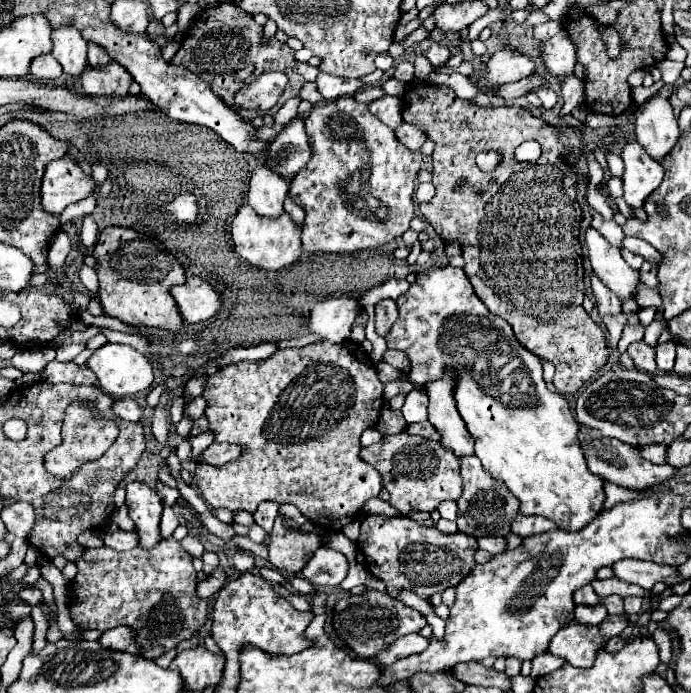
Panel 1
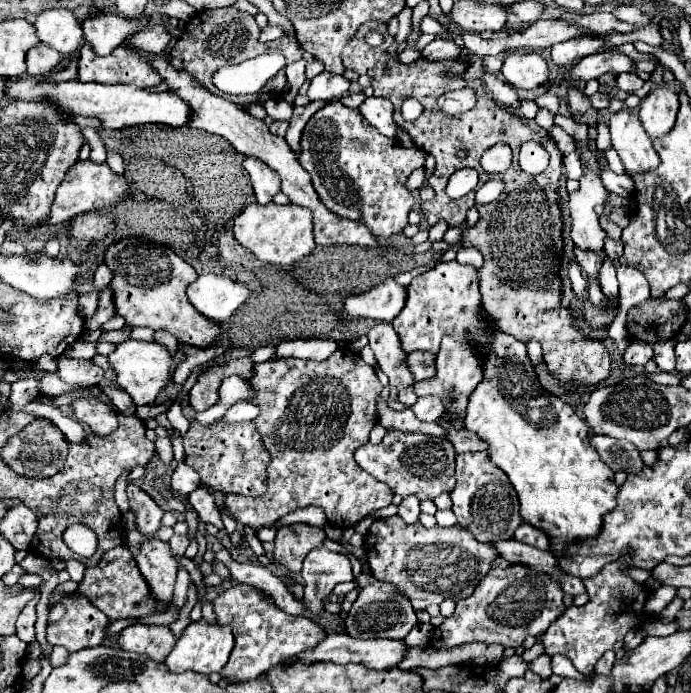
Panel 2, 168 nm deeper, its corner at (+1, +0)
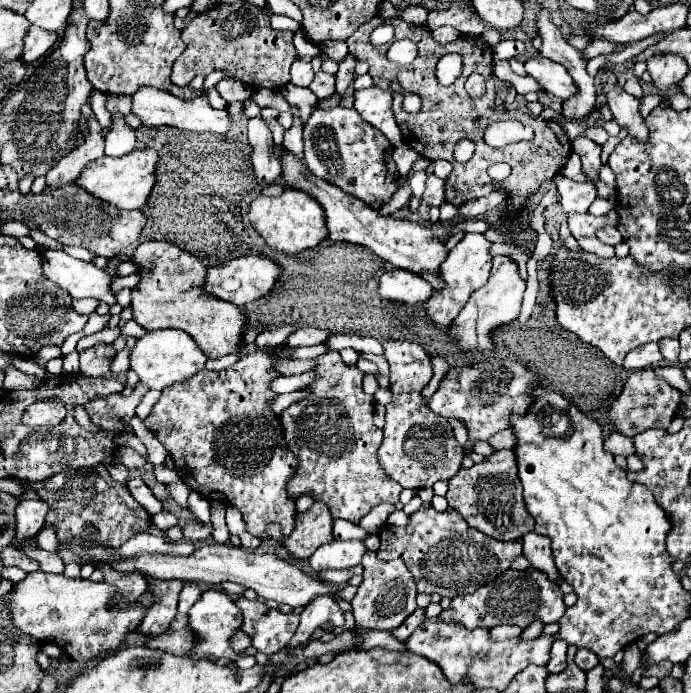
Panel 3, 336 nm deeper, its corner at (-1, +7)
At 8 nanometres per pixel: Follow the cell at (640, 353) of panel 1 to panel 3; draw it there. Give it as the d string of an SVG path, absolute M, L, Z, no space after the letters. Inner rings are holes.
M648 343L644 347L632 349L624 359L624 367L628 367L628 369L648 369L648 367L658 365L660 361L662 361L662 355L658 351L658 343Z

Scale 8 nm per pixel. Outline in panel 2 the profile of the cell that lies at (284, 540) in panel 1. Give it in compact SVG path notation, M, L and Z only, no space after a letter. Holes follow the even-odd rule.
M292 524L280 528L274 538L274 560L290 572L300 572L306 554L322 546L326 534L322 528L308 524Z

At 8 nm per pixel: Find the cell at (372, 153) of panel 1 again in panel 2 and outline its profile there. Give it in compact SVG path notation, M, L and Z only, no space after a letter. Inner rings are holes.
M338 100L328 102L322 110L318 110L310 118L310 122L304 126L300 146L302 146L300 164L306 172L310 172L312 184L328 210L332 210L342 218L366 224L378 238L390 238L404 230L404 226L408 224L408 212L414 204L412 194L406 190L406 180L416 168L424 166L426 154L422 154L422 150L402 148L396 140L378 134L378 130L374 130L362 118L362 114L342 106Z

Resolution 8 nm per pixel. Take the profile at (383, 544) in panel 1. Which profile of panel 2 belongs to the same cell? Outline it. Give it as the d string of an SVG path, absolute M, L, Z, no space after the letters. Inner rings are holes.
M400 516L376 520L364 542L368 566L374 578L384 582L394 582L402 594L406 594L414 610L424 610L428 604L440 604L446 598L454 602L468 598L484 578L496 558L498 550L492 544L478 542L468 530L458 524L450 528L424 528L420 522L406 524Z

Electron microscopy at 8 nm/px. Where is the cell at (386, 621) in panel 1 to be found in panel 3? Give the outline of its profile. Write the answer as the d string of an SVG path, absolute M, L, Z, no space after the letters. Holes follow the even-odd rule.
M366 551L362 557L364 581L352 599L352 613L356 617L356 627L364 631L384 629L392 631L400 627L408 615L416 611L416 583L412 573L404 567L400 559L380 561L374 551Z

